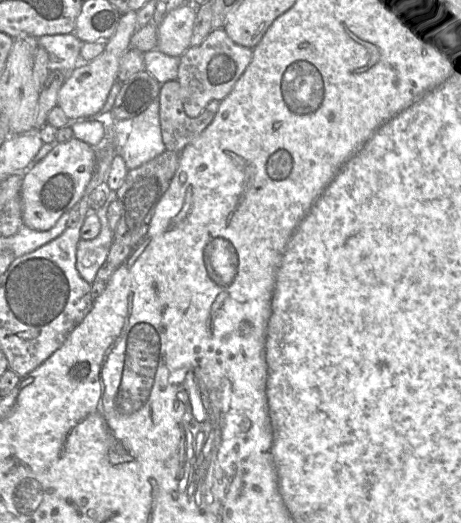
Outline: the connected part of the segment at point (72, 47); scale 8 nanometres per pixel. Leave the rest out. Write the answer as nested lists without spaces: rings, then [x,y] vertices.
[[[73,33],[45,35],[38,39],[38,45],[43,47],[49,56],[50,72],[61,71],[69,74],[81,62],[81,42]]]

